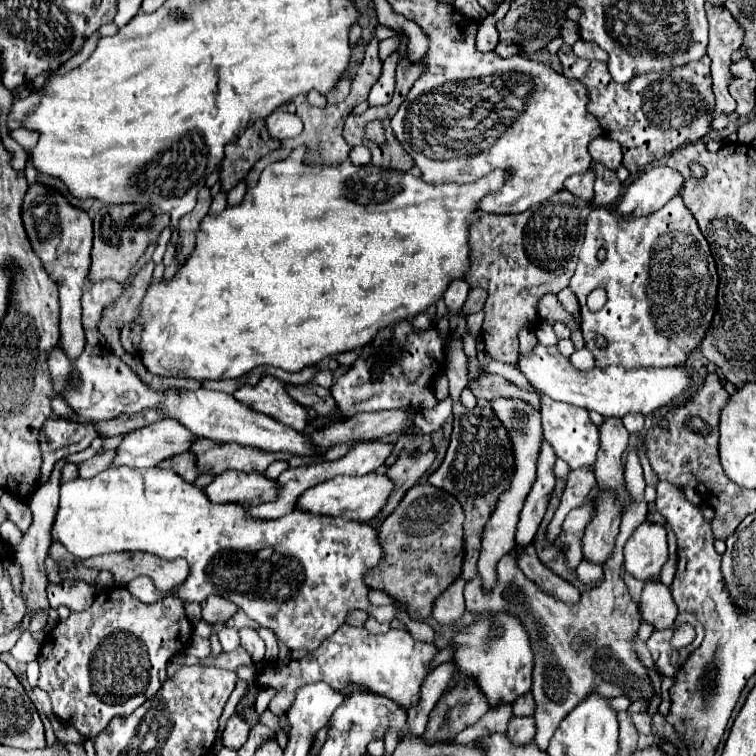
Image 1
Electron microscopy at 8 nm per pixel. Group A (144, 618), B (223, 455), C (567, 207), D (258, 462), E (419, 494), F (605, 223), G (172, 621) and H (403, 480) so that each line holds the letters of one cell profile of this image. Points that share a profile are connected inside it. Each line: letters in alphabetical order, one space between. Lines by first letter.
A G
B D
C
E
F
H

